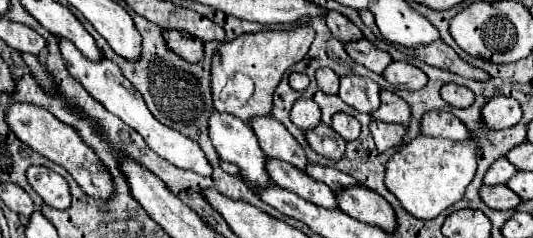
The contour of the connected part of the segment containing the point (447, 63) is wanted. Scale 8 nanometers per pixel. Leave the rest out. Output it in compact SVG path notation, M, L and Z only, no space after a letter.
M437 40L429 46L423 46L423 48L415 50L415 58L423 60L429 66L459 74L463 78L471 78L471 80L479 80L479 82L487 82L487 78L491 78L487 72L483 72L479 68L473 68L471 64L461 60L457 56L457 52L453 48L449 48L443 40Z

